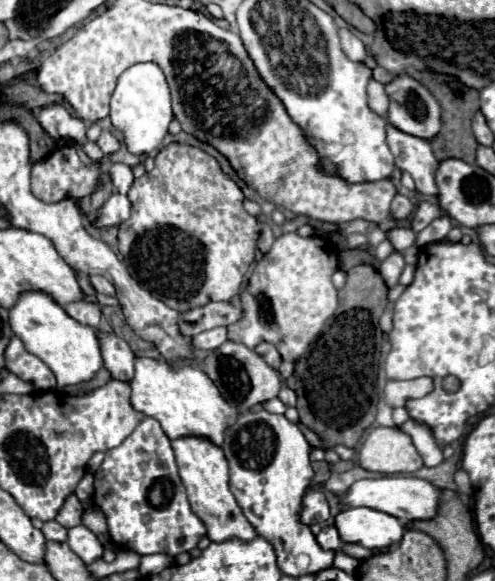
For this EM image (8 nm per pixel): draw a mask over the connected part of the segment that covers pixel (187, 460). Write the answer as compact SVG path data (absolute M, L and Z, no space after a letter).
M182 436L182 438L172 440L172 450L176 456L182 484L188 492L192 512L206 524L208 538L212 542L230 540L234 536L238 536L240 540L252 540L256 532L254 528L250 528L250 522L242 516L242 510L238 508L234 494L230 492L228 464L226 464L222 448L204 436Z

